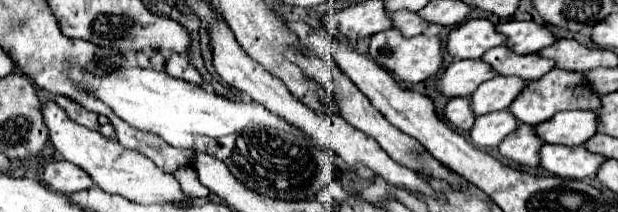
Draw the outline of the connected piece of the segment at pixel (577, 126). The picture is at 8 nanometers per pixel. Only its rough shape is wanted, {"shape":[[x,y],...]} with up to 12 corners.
{"shape":[[562,111],[536,125],[546,143],[584,145],[598,131],[594,111]]}

